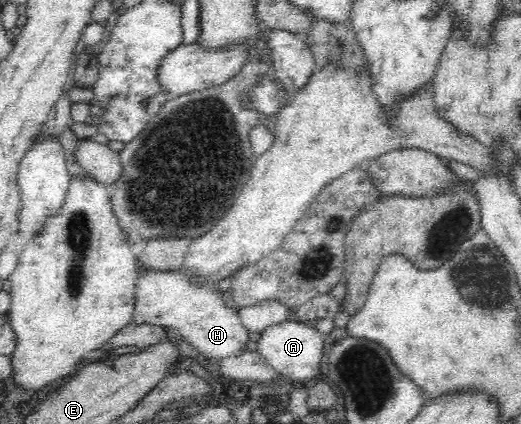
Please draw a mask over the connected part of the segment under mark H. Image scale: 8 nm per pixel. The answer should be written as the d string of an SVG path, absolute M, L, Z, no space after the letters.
M137 264L135 276L136 307L128 328L145 324L170 327L206 359L218 360L246 349L249 332L239 319L239 309L224 303L222 291L212 280L200 280L188 270L160 271L142 268L142 264Z

